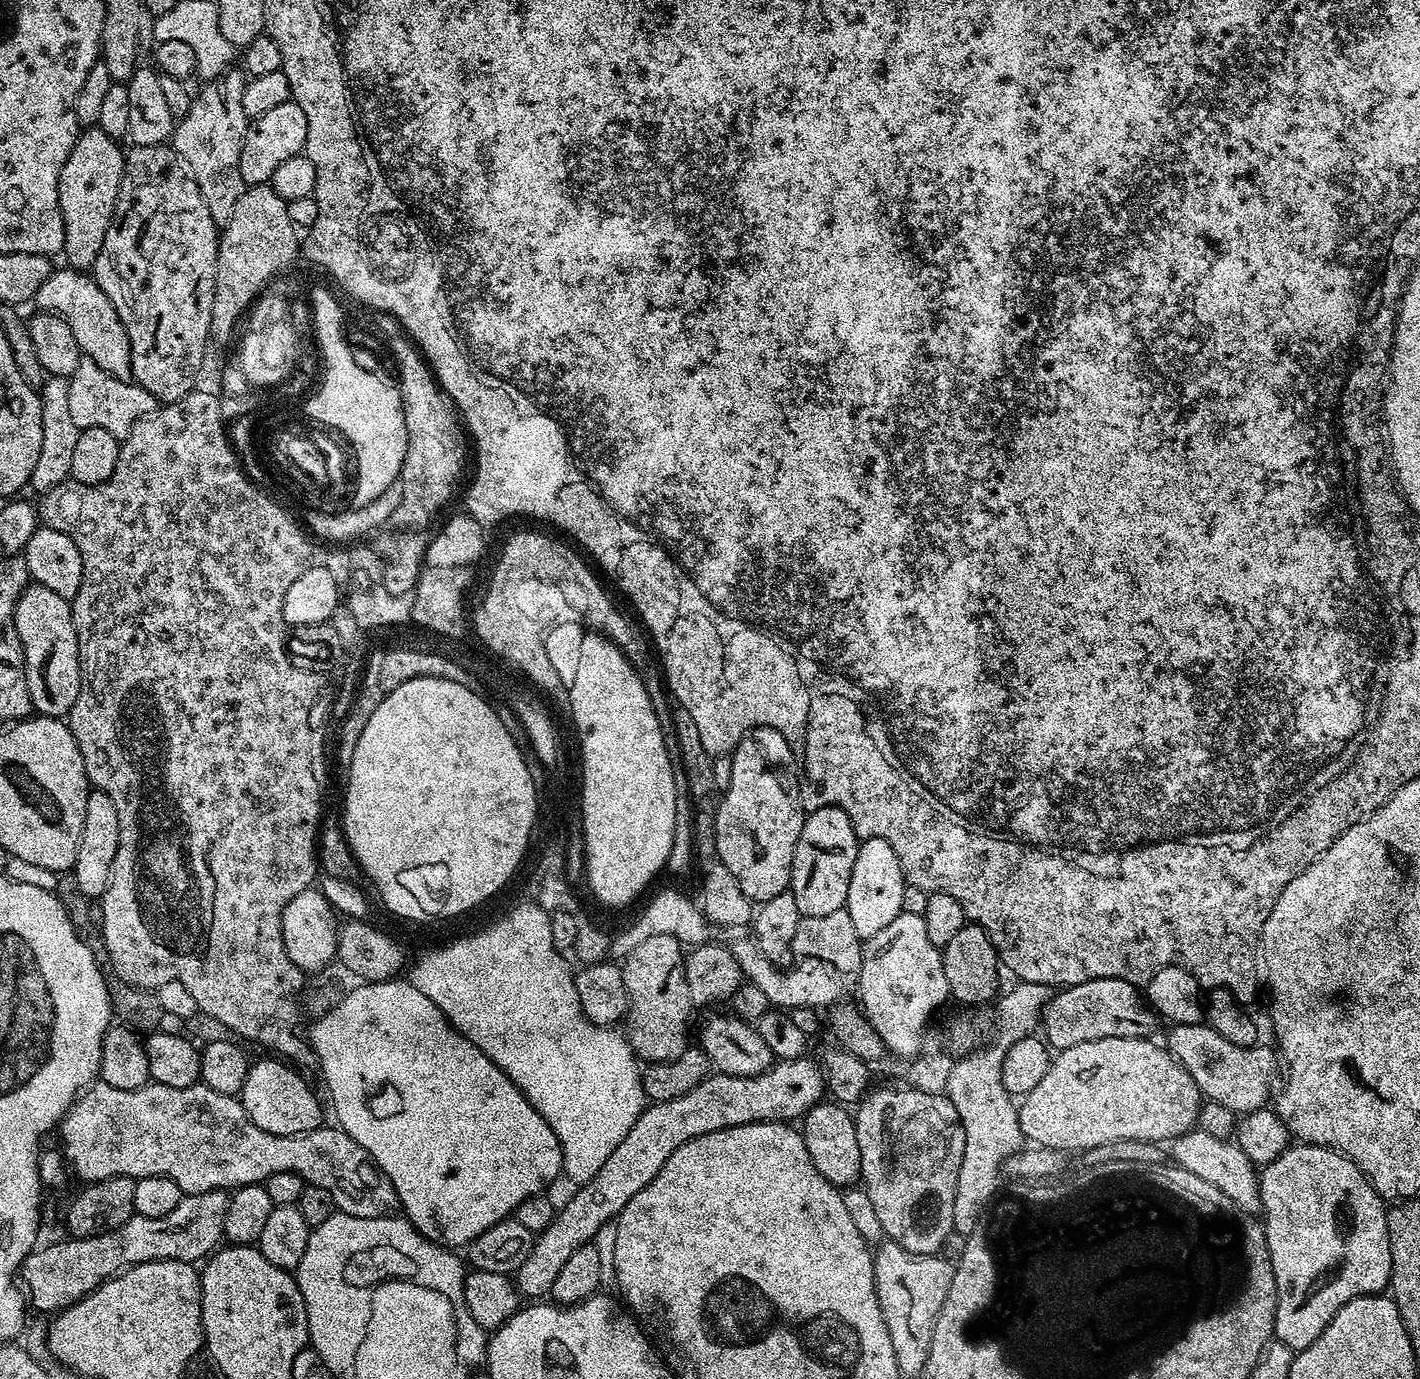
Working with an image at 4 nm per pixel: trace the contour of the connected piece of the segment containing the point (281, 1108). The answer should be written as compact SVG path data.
M268 1058L251 1065L246 1074L246 1082L238 1097L246 1114L262 1130L279 1136L293 1136L321 1127L324 1112L320 1100L312 1093L312 1088L283 1059Z

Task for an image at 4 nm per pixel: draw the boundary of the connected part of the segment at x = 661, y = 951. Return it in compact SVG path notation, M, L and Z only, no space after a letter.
M654 934L654 938L646 938L646 942L638 942L630 954L623 957L622 971L624 985L628 995L628 1009L625 1012L624 1027L626 1038L637 1057L647 1063L664 1063L682 1054L689 1047L688 1022L694 1005L690 990L687 989L686 974L684 973L685 949L679 940L670 934Z

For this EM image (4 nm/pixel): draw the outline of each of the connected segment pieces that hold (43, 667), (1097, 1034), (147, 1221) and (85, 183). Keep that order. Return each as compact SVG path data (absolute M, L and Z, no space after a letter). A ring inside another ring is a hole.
M32 584L25 588L16 604L14 622L20 645L24 648L24 673L33 709L42 716L67 717L78 698L80 689L80 647L76 637L76 627L72 621L71 603L54 594L54 590L46 590L46 586Z
M1098 978L1061 987L1042 1013L1042 1032L1053 1049L1063 1050L1102 1038L1155 1037L1158 1017L1138 993L1137 985L1114 978ZM1044 1020L1044 1024L1043 1024Z
M224 1190L193 1192L185 1195L184 1199L178 1202L178 1206L174 1206L174 1210L170 1210L170 1214L166 1214L162 1218L146 1218L133 1214L123 1226L110 1230L106 1234L68 1238L65 1244L52 1244L49 1248L37 1247L28 1253L18 1273L19 1279L22 1281L23 1291L26 1293L31 1307L33 1304L40 1312L59 1313L61 1310L69 1308L71 1304L77 1304L82 1297L89 1296L105 1280L119 1276L122 1270L146 1262L181 1260L190 1264L203 1261L209 1254L215 1253L218 1245L224 1240L228 1198L229 1193Z
M98 126L89 127L81 131L76 138L76 144L70 150L66 162L58 178L58 202L64 219L64 250L63 259L66 258L67 267L75 270L88 270L95 265L98 254L102 250L102 242L106 238L106 230L112 221L116 209L118 190L122 186L124 173L125 149L119 148L117 141L106 135Z

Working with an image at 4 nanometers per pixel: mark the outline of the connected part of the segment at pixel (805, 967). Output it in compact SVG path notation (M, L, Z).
M752 938L736 940L730 944L730 949L743 972L743 979L749 984L760 987L762 994L766 994L768 1003L773 1009L791 1010L808 1007L828 1010L841 999L841 981L818 962L800 960L785 968L771 964L760 952L758 944Z

